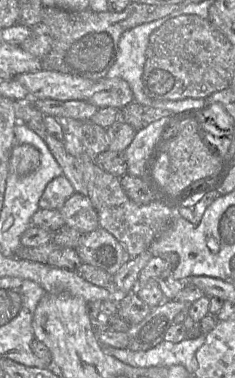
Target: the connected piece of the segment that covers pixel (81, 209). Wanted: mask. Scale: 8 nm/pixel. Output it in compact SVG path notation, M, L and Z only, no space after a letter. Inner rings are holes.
M74 193L60 209L65 225L85 235L99 227L99 219L88 196Z

